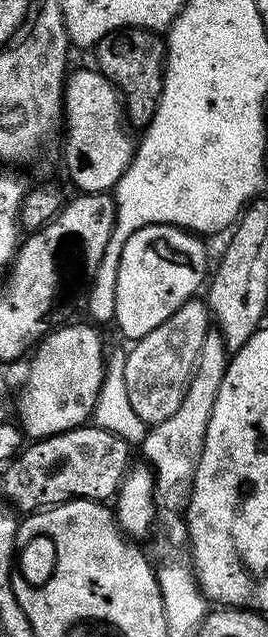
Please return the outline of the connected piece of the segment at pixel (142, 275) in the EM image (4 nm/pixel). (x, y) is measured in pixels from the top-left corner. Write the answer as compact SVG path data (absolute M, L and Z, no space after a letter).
M151 224L147 228L139 228L123 244L121 255L117 261L117 283L115 284L115 326L121 329L121 334L128 340L136 340L147 336L163 320L167 320L174 312L187 301L194 297L197 289L202 289L203 283L207 278L207 271L211 266L209 254L205 251L205 246L198 235L181 230L177 226L167 224Z

